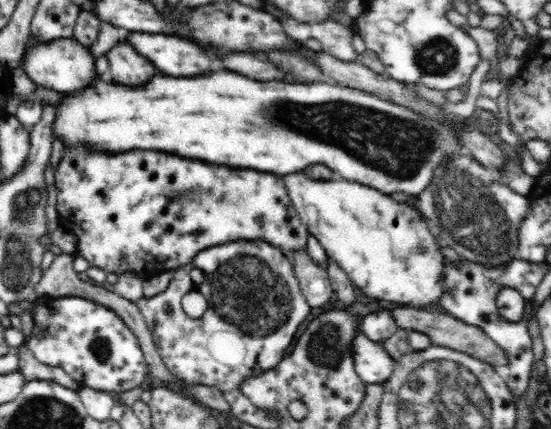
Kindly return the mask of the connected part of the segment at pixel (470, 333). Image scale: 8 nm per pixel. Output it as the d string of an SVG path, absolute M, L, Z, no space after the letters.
M398 306L392 309L392 318L394 318L394 322L396 322L398 328L425 334L431 339L434 345L468 353L468 355L478 357L478 359L493 366L508 365L509 363L504 350L497 343L494 343L482 329L468 325L456 317L422 308Z

